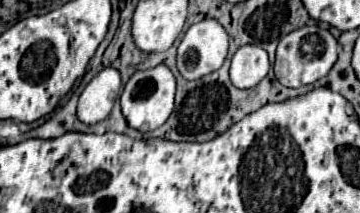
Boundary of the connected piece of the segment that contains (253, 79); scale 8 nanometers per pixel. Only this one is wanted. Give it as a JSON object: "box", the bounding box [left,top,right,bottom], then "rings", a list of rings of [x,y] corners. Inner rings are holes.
{"box":[229,44,271,88],"rings":[[[247,44],[233,54],[229,74],[237,88],[253,88],[267,76],[269,70],[271,64],[267,52],[255,44]]]}

